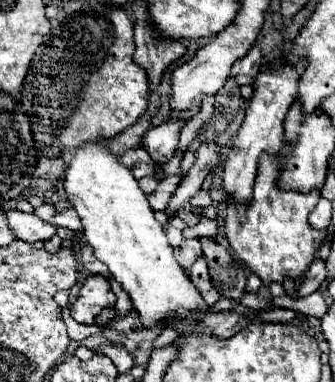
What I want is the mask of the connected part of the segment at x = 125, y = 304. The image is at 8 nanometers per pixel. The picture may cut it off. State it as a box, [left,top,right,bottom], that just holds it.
[110,278,132,317]

